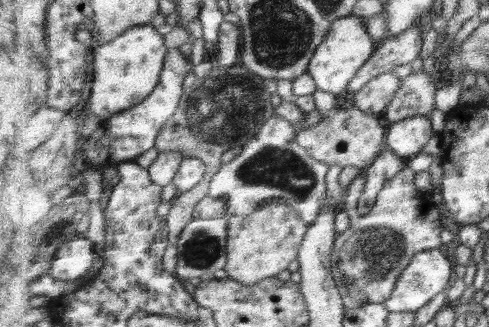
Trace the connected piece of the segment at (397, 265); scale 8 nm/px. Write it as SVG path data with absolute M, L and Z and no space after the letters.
M406 167L385 184L372 213L360 213L360 200L367 185L361 174L349 186L343 206L351 219L351 226L337 236L333 250L333 277L344 297L347 310L368 303L385 303L395 293L403 272L414 257L442 246L444 219L432 200L432 191L417 185L417 172Z

